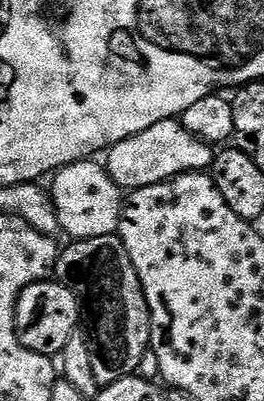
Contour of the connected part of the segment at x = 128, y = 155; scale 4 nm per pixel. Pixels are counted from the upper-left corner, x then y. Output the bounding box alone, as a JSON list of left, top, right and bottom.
[107,120,215,191]

